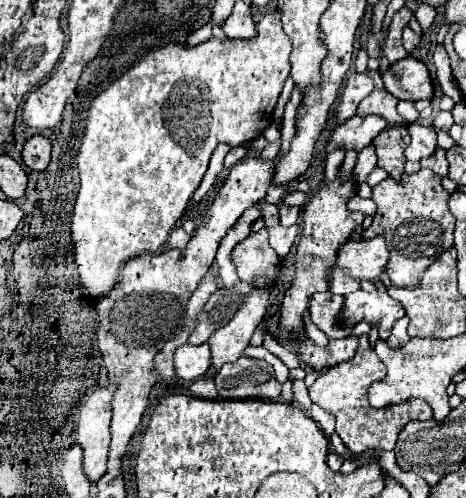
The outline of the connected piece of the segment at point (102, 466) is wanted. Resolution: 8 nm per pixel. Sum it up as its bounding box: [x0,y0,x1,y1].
[78,380,116,482]

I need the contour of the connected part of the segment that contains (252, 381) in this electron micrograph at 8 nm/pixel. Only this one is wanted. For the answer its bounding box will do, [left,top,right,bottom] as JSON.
[214,356,282,400]

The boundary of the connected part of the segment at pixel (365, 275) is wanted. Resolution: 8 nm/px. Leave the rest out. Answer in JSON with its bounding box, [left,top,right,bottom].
[338,236,388,282]

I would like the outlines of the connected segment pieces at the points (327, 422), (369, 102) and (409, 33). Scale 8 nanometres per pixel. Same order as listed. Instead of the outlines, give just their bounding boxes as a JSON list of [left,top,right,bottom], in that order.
[[310,404,334,436],[356,90,404,124],[402,26,421,52]]

